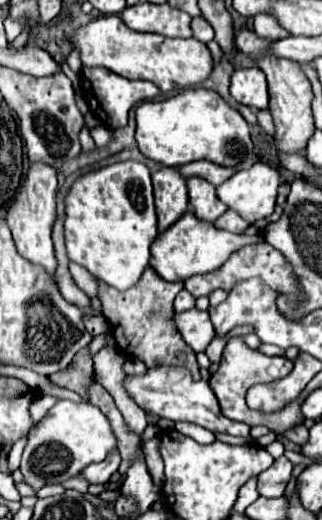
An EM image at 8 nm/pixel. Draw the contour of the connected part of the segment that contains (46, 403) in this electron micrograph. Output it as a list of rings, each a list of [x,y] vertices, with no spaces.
[[[37,394],[35,402],[33,402],[33,406],[31,406],[31,416],[33,416],[33,422],[39,422],[39,420],[47,414],[47,410],[49,410],[55,402],[57,402],[57,398],[53,398],[53,396],[47,396],[47,394]]]

